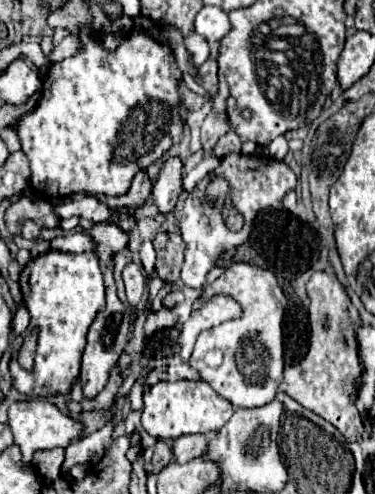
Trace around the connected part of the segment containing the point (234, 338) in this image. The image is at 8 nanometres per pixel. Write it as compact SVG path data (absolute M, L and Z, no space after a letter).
M246 262L228 266L222 276L208 286L194 308L200 308L202 302L214 294L232 296L242 306L242 316L202 332L190 356L190 366L198 370L200 378L206 380L222 398L230 400L236 408L264 406L274 400L276 390L282 382L282 318L286 310L286 296L270 270Z

